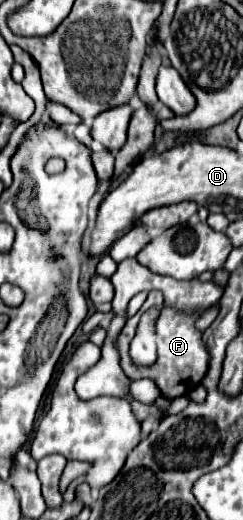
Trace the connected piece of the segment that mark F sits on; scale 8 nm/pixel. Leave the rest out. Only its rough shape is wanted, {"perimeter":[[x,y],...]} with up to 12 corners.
{"perimeter":[[163,308],[157,360],[137,368],[131,334],[119,334],[121,366],[131,380],[151,378],[167,398],[191,392],[209,354],[197,318]]}

